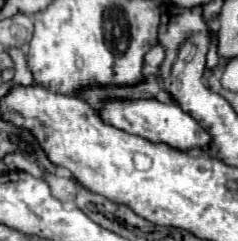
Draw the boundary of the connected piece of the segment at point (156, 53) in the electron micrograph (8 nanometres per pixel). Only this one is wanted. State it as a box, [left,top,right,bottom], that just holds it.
[145,45,165,67]

